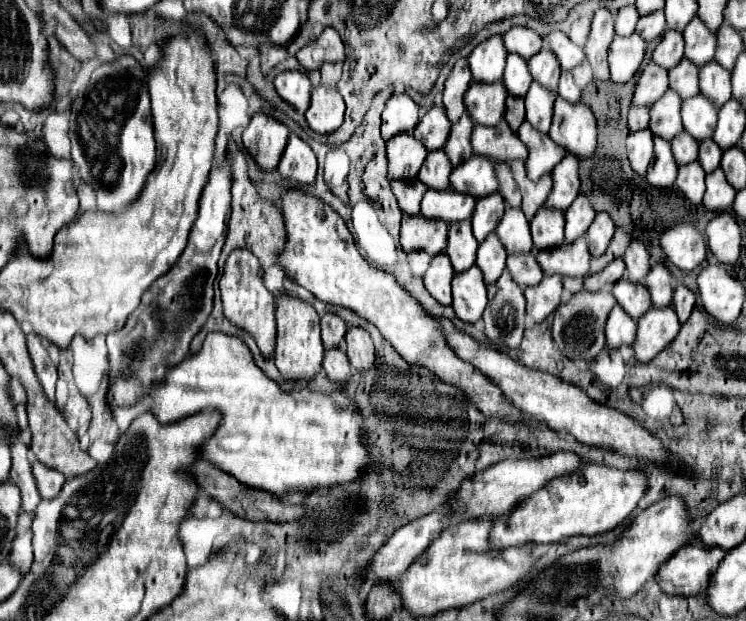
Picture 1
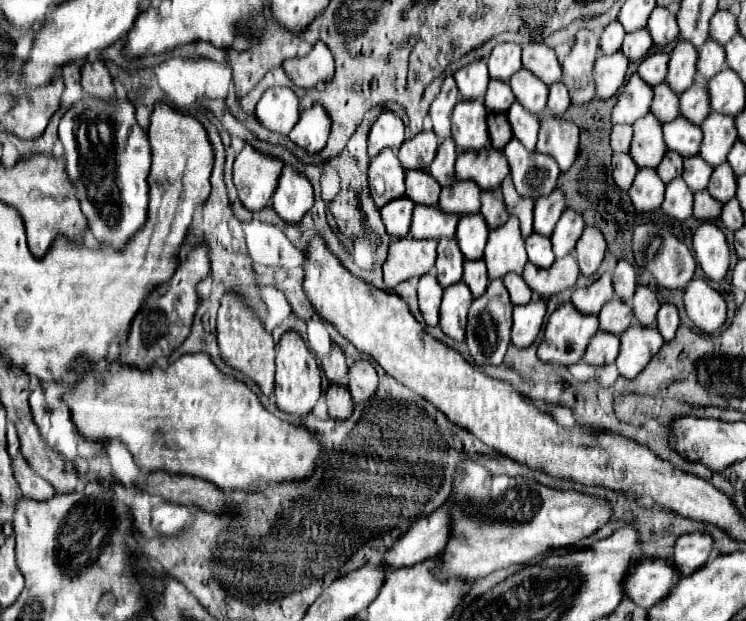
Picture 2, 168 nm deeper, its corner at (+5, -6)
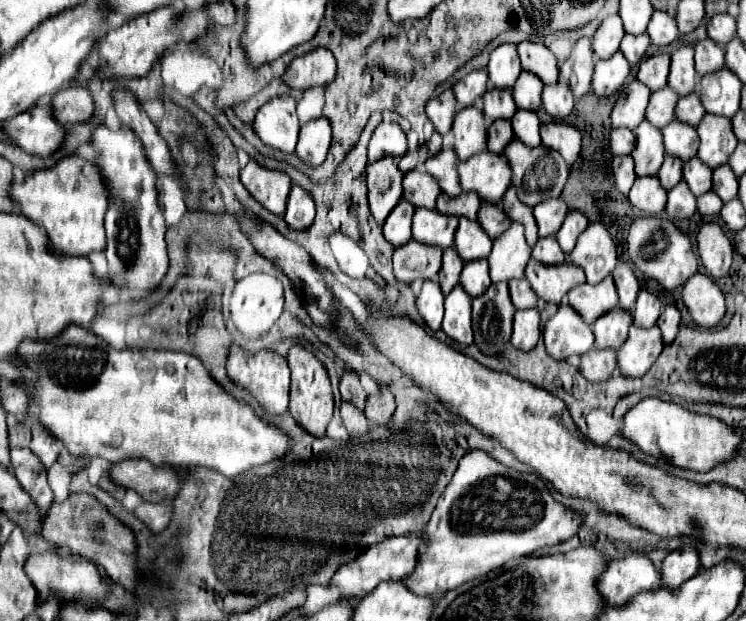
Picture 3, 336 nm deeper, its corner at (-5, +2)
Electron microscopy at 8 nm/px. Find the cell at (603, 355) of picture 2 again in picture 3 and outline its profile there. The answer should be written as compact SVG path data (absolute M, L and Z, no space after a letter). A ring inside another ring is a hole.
M603 348L603 350L589 350L581 356L581 374L591 382L601 382L611 378L611 372L617 366L617 350Z

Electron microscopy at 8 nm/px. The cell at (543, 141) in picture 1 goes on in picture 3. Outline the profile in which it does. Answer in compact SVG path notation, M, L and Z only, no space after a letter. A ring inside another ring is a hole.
M511 140L509 146L505 148L503 152L511 164L511 170L513 170L513 184L517 188L517 194L519 194L519 200L527 206L537 206L539 202L543 200L549 200L549 198L559 198L561 192L563 192L563 186L567 182L567 176L569 176L569 166L565 164L563 156L559 156L559 152L555 150L547 150L543 148L543 156L535 156L535 148L523 144L521 140Z

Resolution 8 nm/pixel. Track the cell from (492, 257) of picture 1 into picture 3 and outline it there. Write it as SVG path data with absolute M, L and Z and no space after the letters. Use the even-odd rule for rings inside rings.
M473 260L471 264L465 264L459 282L473 298L479 296L479 292L485 292L491 286L491 278L487 276L487 260Z

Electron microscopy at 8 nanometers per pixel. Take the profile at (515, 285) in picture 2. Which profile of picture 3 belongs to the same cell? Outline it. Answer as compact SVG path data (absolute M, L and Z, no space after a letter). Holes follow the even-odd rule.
M525 278L519 280L511 280L509 282L509 292L511 292L511 300L515 304L515 308L525 310L525 308L535 308L537 306L537 296L535 292L531 292L531 284L527 284Z

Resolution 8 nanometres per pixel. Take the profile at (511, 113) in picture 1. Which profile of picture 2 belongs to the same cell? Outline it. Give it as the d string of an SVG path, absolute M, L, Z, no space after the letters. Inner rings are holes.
M487 116L487 130L489 130L489 138L491 138L491 146L501 150L505 148L505 144L511 140L513 132L509 128L509 122L505 120L505 116Z

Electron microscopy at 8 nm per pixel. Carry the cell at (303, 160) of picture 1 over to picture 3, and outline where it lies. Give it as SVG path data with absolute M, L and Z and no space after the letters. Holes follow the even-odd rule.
M293 186L287 198L287 210L285 210L285 222L295 228L295 230L303 230L307 226L311 226L313 218L315 218L315 202L313 196L303 190L301 186Z

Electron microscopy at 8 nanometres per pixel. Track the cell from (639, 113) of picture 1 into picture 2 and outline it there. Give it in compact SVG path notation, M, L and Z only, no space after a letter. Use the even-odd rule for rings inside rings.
M613 126L611 130L611 148L613 152L629 152L629 144L631 144L631 136L633 136L633 128L631 126Z

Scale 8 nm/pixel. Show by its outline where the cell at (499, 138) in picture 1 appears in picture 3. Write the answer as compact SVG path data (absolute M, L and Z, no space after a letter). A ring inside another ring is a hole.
M481 152L465 162L459 162L459 180L463 190L477 192L481 200L501 202L505 190L511 184L511 166L503 154Z

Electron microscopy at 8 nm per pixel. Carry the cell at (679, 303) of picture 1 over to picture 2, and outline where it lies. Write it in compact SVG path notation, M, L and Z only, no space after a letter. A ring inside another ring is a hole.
M663 304L657 312L657 330L659 330L659 334L663 336L665 342L673 340L673 336L677 332L677 326L679 326L677 308L671 306L671 304Z

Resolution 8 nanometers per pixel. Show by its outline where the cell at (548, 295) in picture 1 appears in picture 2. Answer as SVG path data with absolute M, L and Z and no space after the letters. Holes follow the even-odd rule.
M533 296L529 304L513 308L513 328L511 344L517 348L527 348L535 342L545 318L545 302L539 296Z

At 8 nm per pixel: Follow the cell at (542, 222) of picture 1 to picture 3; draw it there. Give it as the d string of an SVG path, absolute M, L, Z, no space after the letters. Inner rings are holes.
M555 236L539 238L537 244L533 246L533 254L531 256L533 256L533 260L539 260L541 264L549 264L549 266L563 264L563 260L565 260L565 254L559 248L559 242L555 240Z

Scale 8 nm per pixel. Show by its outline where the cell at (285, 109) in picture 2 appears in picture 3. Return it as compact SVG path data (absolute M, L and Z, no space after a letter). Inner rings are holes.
M289 94L271 98L265 106L259 108L253 128L263 144L291 154L299 134L297 100Z

